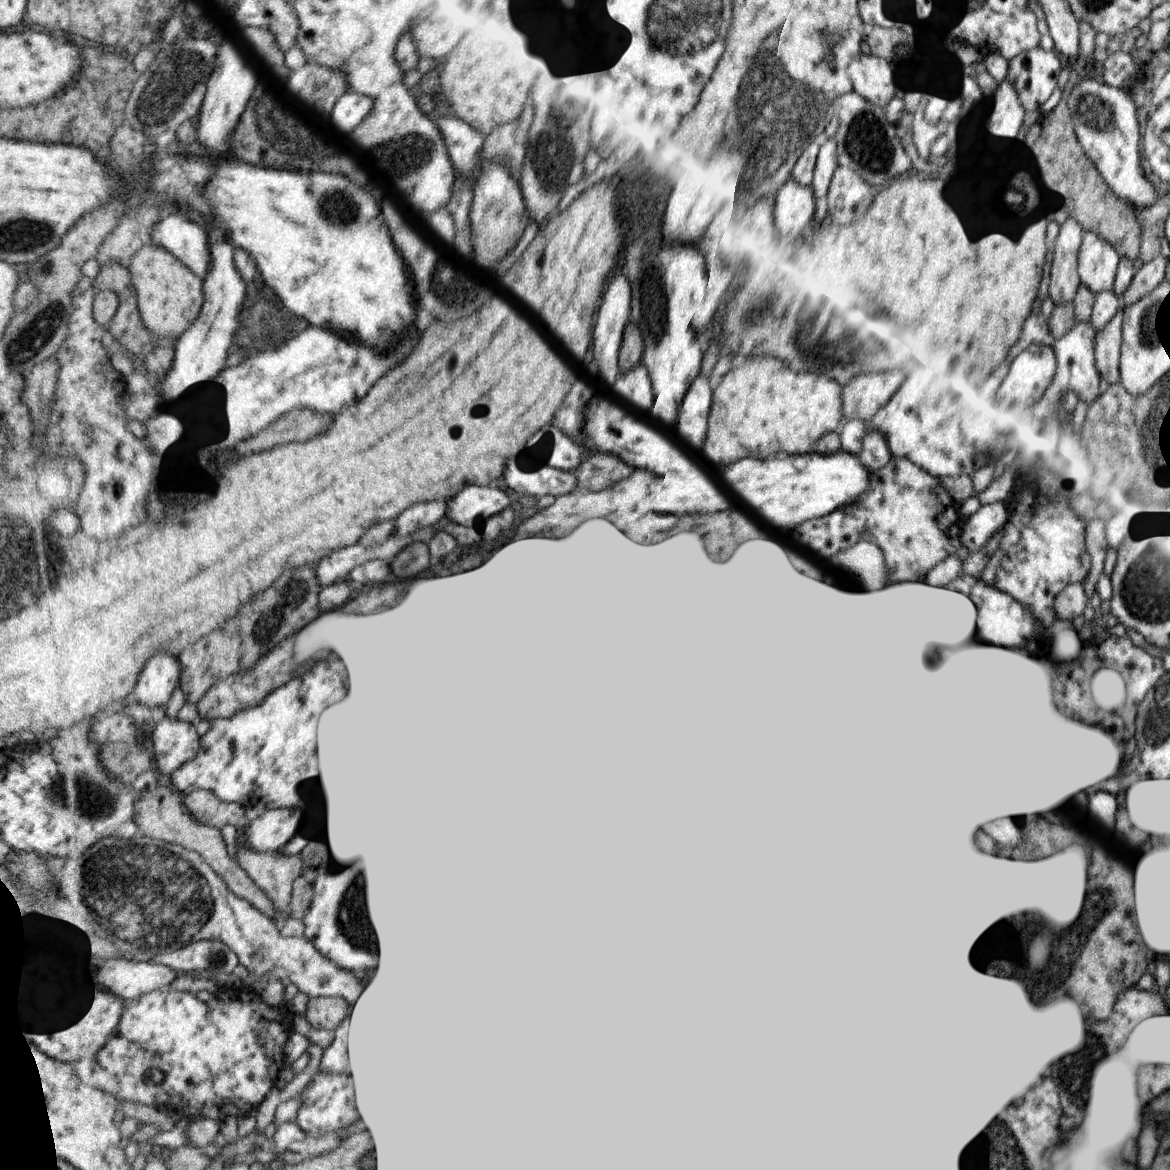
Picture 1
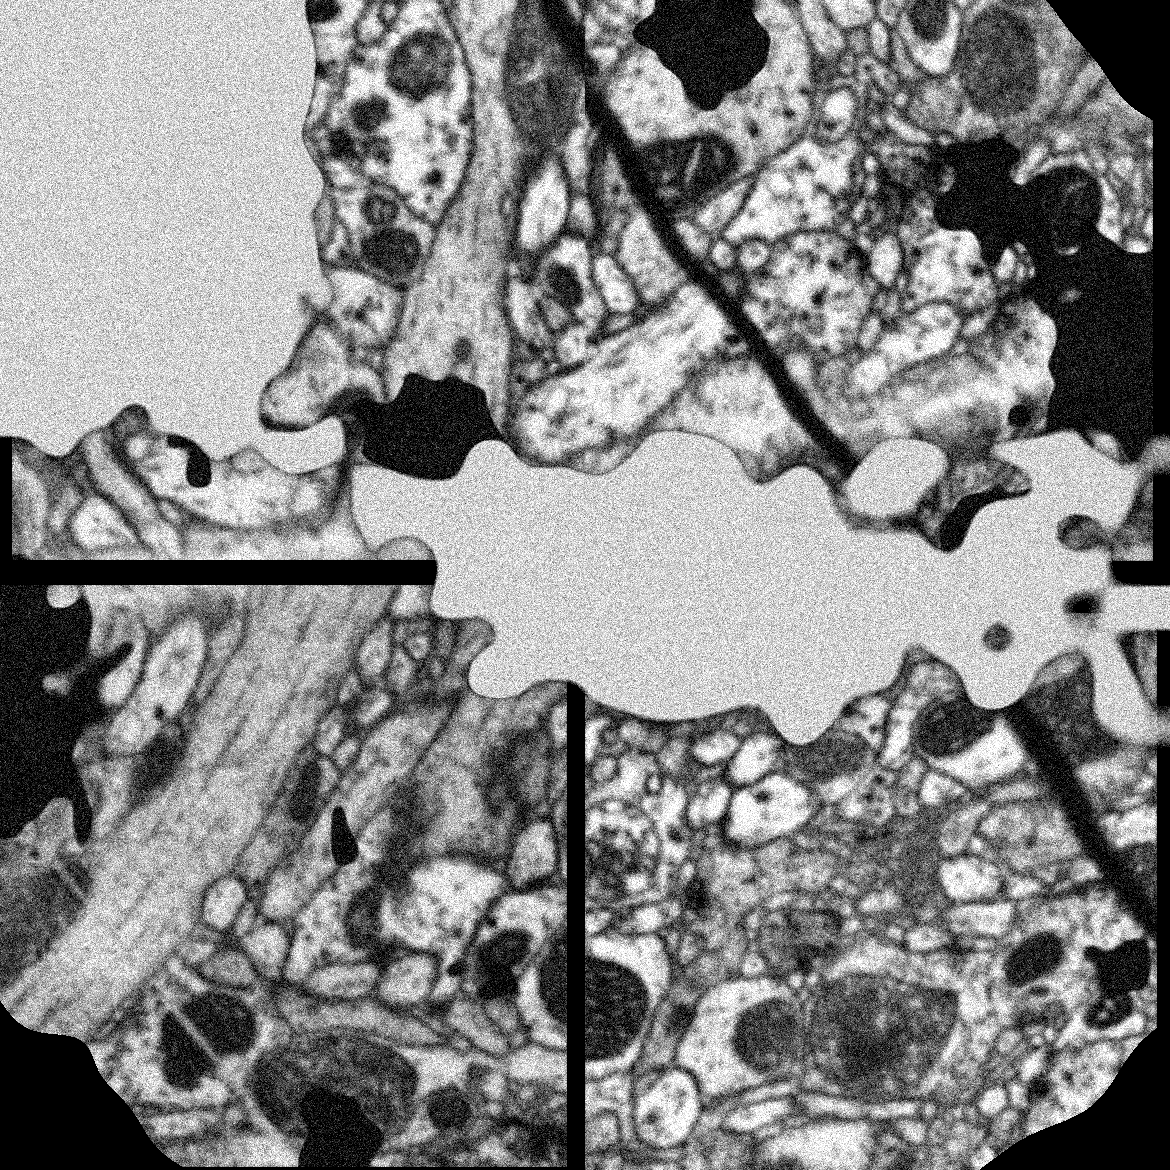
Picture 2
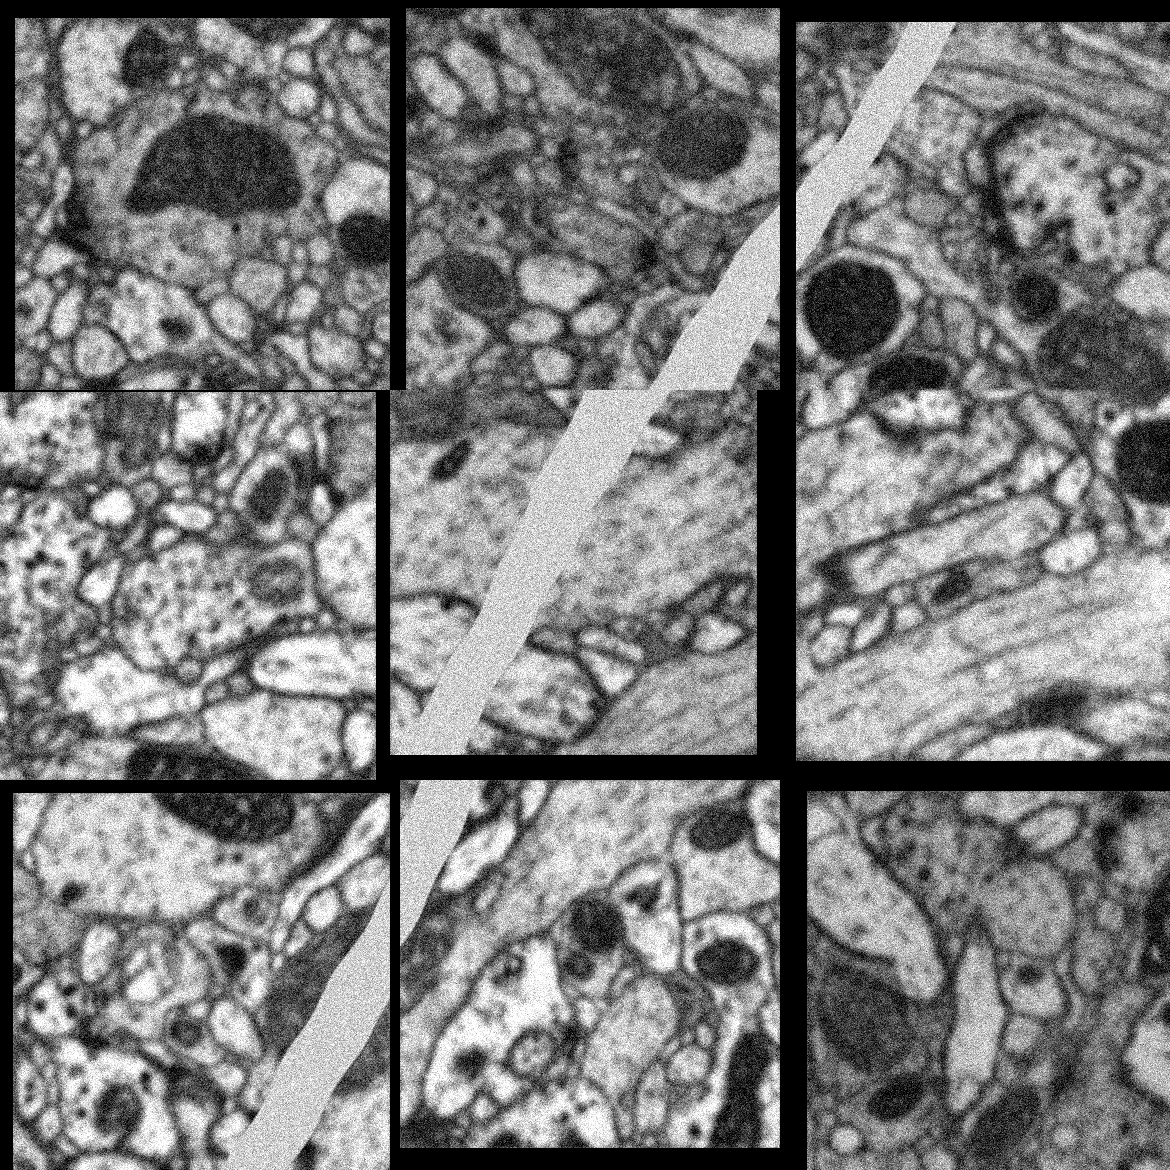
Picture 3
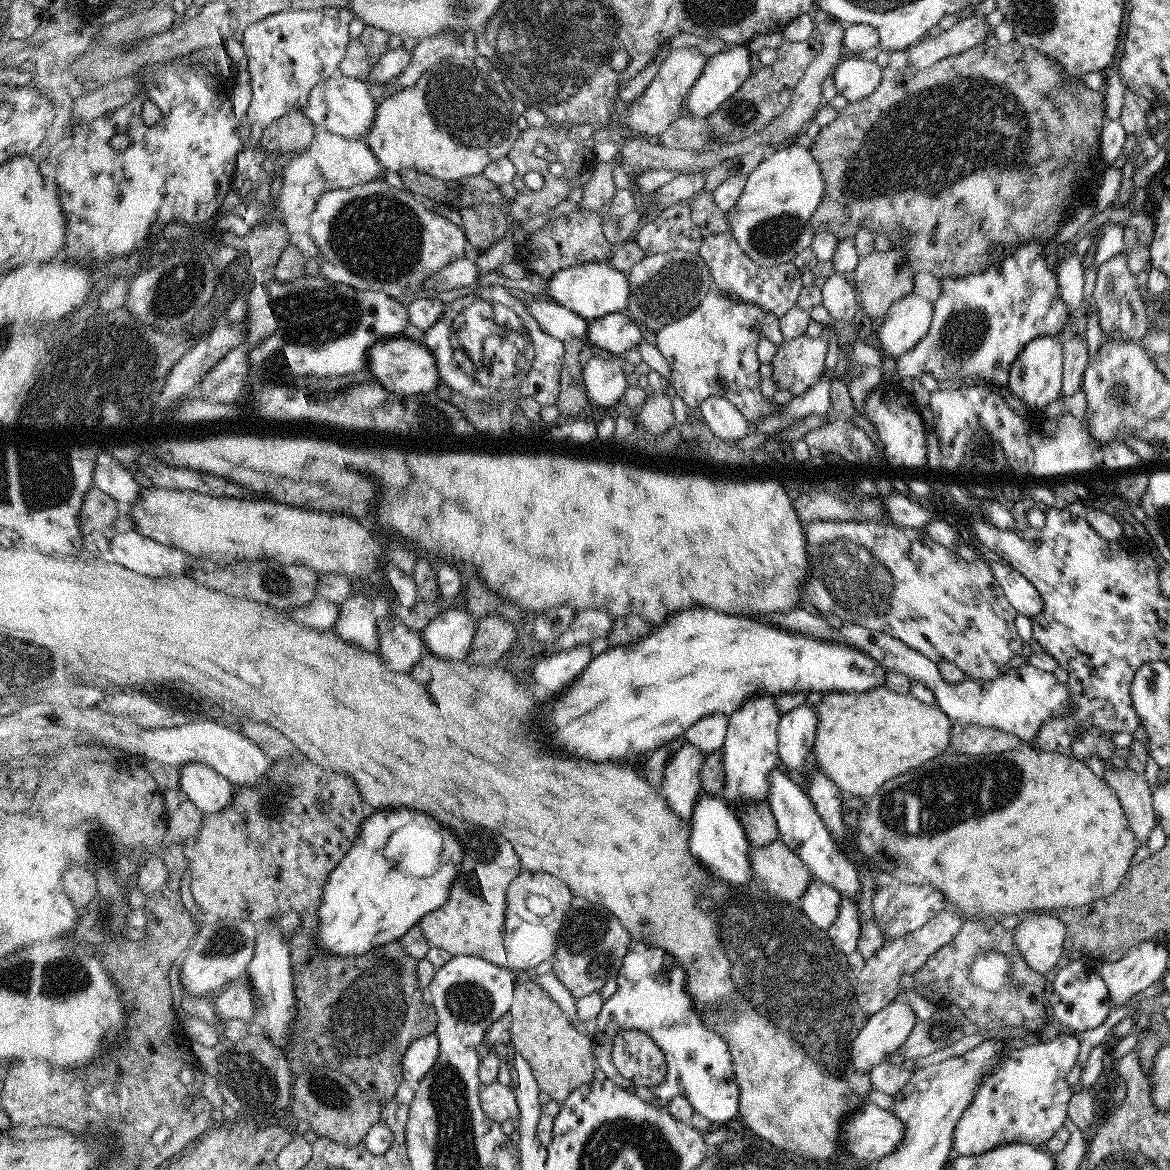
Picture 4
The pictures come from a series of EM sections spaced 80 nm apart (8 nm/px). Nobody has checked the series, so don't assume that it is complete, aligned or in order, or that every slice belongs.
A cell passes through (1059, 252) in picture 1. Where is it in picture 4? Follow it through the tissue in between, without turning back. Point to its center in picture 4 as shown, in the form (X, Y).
(1137, 800)

